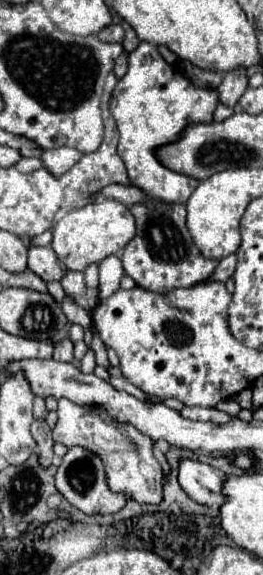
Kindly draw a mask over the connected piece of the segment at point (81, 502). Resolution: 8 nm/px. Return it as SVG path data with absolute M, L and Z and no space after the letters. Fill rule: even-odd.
M70 447L68 453L64 455L62 465L58 467L56 473L56 489L64 495L68 503L78 507L86 515L96 515L96 513L116 513L126 505L126 495L124 493L112 493L106 483L106 473L102 459L84 449L84 447Z

